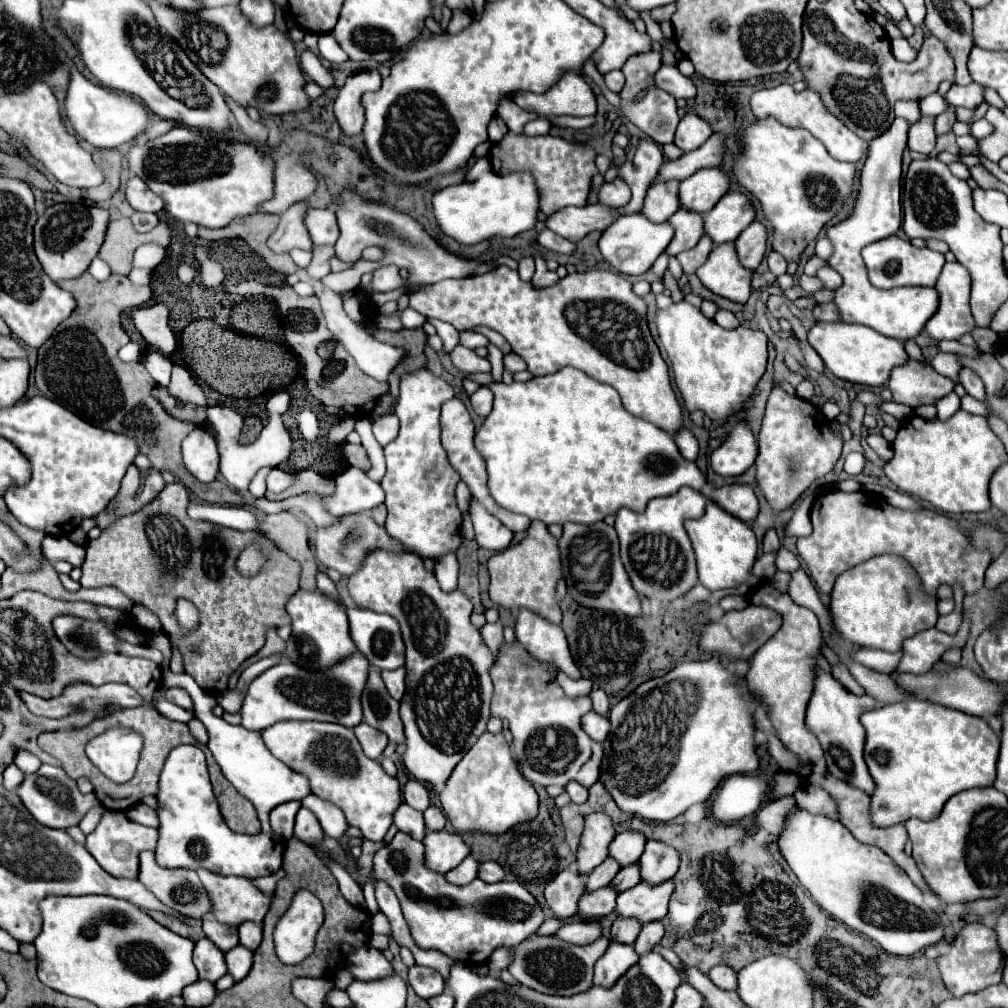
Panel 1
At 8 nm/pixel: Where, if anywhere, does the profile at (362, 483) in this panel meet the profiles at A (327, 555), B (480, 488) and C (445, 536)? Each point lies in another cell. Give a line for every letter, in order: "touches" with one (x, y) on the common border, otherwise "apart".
A: touches (354, 513)
B: apart
C: touches (384, 491)

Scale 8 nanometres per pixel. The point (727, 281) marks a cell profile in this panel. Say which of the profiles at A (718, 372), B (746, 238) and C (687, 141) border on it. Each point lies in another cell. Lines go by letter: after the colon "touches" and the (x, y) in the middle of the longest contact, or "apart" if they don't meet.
A: apart
B: touches (740, 260)
C: apart

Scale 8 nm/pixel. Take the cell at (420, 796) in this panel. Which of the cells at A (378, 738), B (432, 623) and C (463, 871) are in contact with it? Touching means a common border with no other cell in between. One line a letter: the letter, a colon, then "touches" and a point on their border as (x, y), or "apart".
A: apart
B: touches (418, 780)
C: apart

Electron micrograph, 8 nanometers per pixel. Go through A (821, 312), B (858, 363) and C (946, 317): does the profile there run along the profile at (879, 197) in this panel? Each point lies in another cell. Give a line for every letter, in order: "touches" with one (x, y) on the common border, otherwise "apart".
A: touches (838, 310)
B: touches (873, 329)
C: touches (937, 307)

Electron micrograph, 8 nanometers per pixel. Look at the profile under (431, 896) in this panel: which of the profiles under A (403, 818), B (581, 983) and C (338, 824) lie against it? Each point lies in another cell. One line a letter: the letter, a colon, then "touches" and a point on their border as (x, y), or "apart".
A: touches (410, 835)
B: touches (523, 939)
C: apart

